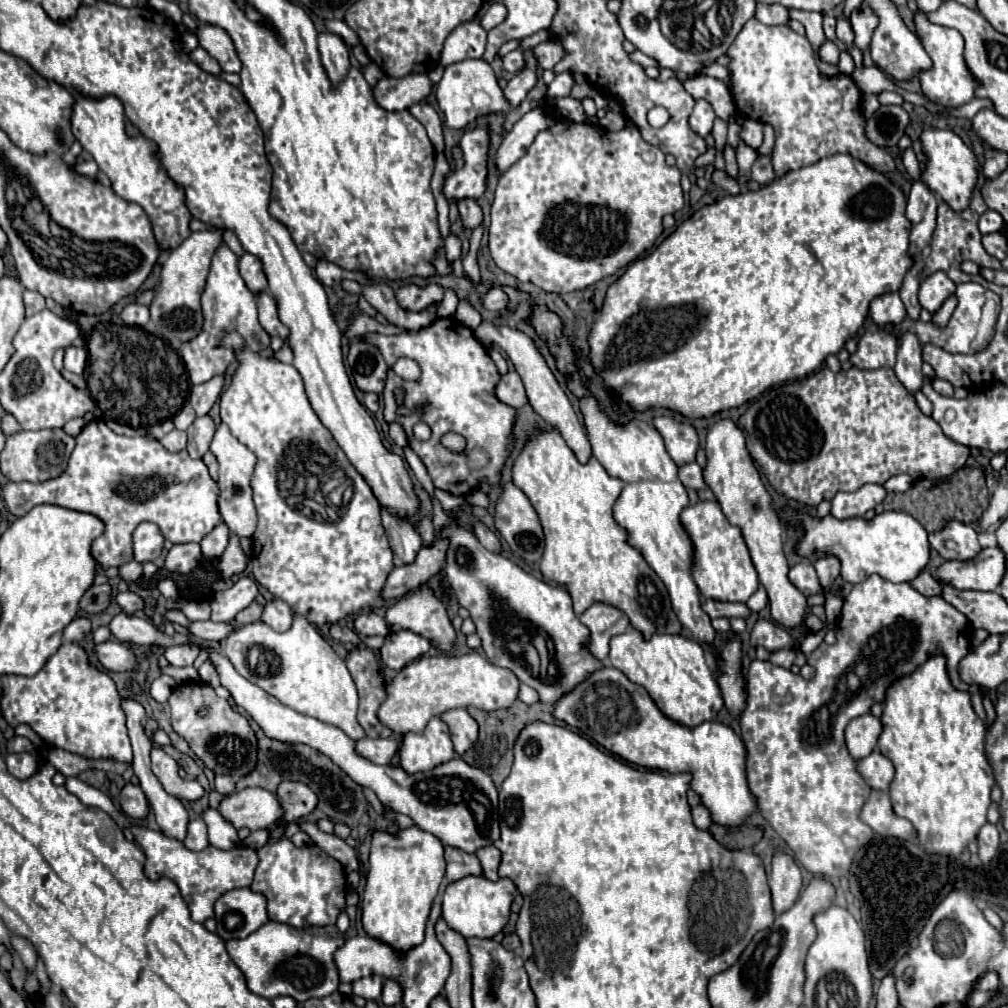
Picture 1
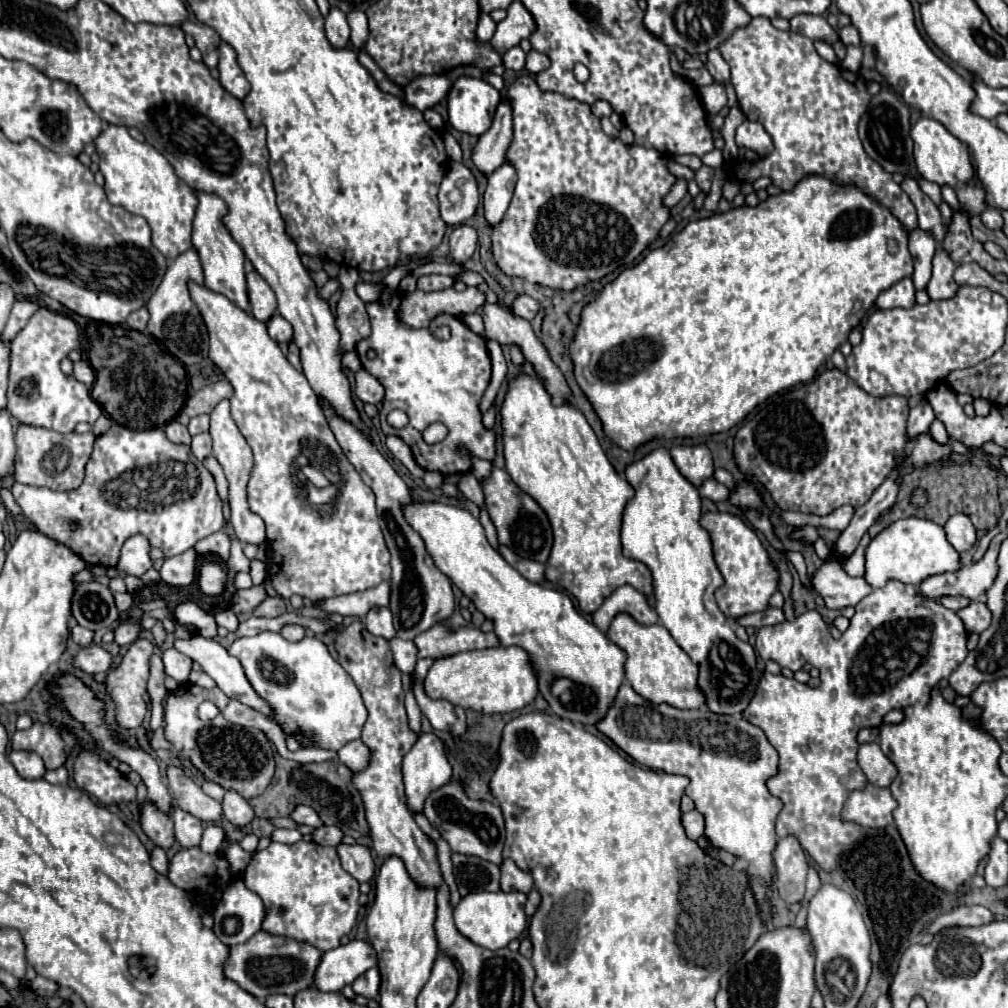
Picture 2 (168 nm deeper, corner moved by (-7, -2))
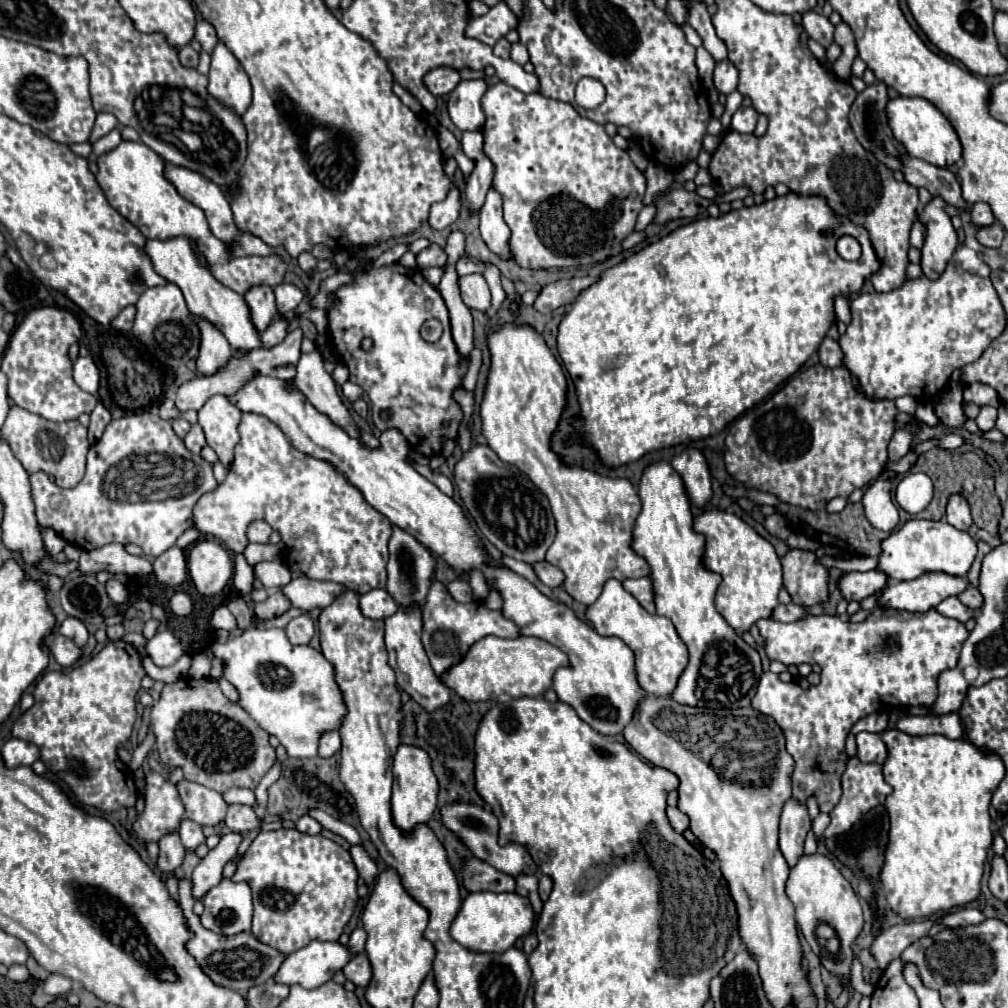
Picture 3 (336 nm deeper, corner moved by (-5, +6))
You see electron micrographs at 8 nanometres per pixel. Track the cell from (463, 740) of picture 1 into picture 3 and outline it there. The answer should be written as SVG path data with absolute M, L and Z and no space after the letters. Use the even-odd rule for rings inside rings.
M409 604L409 606L399 606L399 610L385 620L385 644L389 652L389 666L393 668L397 676L397 686L407 692L415 702L419 702L425 710L435 710L439 706L447 704L449 698L449 688L435 678L435 672L431 670L429 658L423 650L421 644L421 608L419 604Z

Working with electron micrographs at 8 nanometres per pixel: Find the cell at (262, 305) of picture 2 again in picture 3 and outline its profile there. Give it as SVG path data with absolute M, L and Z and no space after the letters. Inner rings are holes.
M251 290L251 294L245 294L243 298L245 304L249 306L253 326L257 328L259 334L263 334L263 330L267 330L273 316L277 314L273 290Z

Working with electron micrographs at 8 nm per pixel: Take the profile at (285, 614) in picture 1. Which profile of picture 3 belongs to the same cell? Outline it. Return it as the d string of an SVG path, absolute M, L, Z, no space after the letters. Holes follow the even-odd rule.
M301 614L301 616L293 618L287 624L285 632L287 632L287 638L289 638L291 644L303 646L303 644L309 644L311 642L311 638L315 634L315 624L313 624L313 620L307 614Z

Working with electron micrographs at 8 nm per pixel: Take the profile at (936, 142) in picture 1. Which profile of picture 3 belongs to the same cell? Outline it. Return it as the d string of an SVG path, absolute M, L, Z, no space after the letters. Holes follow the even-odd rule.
M897 96L891 98L885 106L887 118L889 118L889 128L895 136L895 140L899 140L907 154L919 160L925 160L933 166L947 166L947 164L955 164L961 158L961 142L953 130L953 126L947 122L947 118L925 98L907 98L907 96Z

